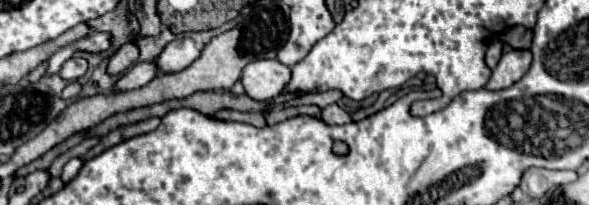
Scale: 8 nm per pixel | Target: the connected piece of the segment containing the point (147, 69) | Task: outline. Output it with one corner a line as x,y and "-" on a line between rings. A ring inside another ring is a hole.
144,61
144,63
136,63
132,65
116,83
114,91
128,91
128,89
140,89
146,83
150,83
156,75
158,75
158,67
156,61

